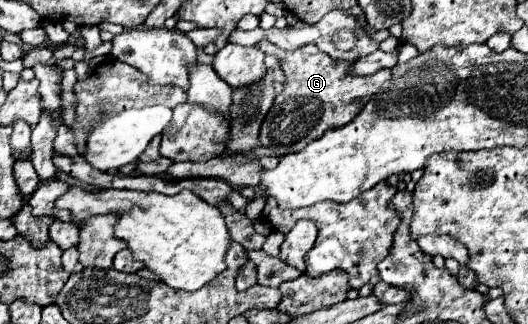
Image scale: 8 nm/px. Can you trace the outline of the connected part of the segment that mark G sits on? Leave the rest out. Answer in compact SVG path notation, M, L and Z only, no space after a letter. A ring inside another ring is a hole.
M260 40L256 46L266 55L276 54L286 76L284 90L276 96L276 104L272 104L272 112L268 112L260 128L260 144L272 148L280 156L300 152L314 136L320 138L326 130L346 126L350 120L356 118L356 114L364 108L372 94L376 94L380 86L392 76L388 68L382 68L380 72L374 72L370 76L352 76L348 72L348 68L352 68L352 62L332 60L328 54L320 52L320 48L312 44L292 52L282 50L268 40ZM302 122L306 122L304 130L298 128L298 124Z

